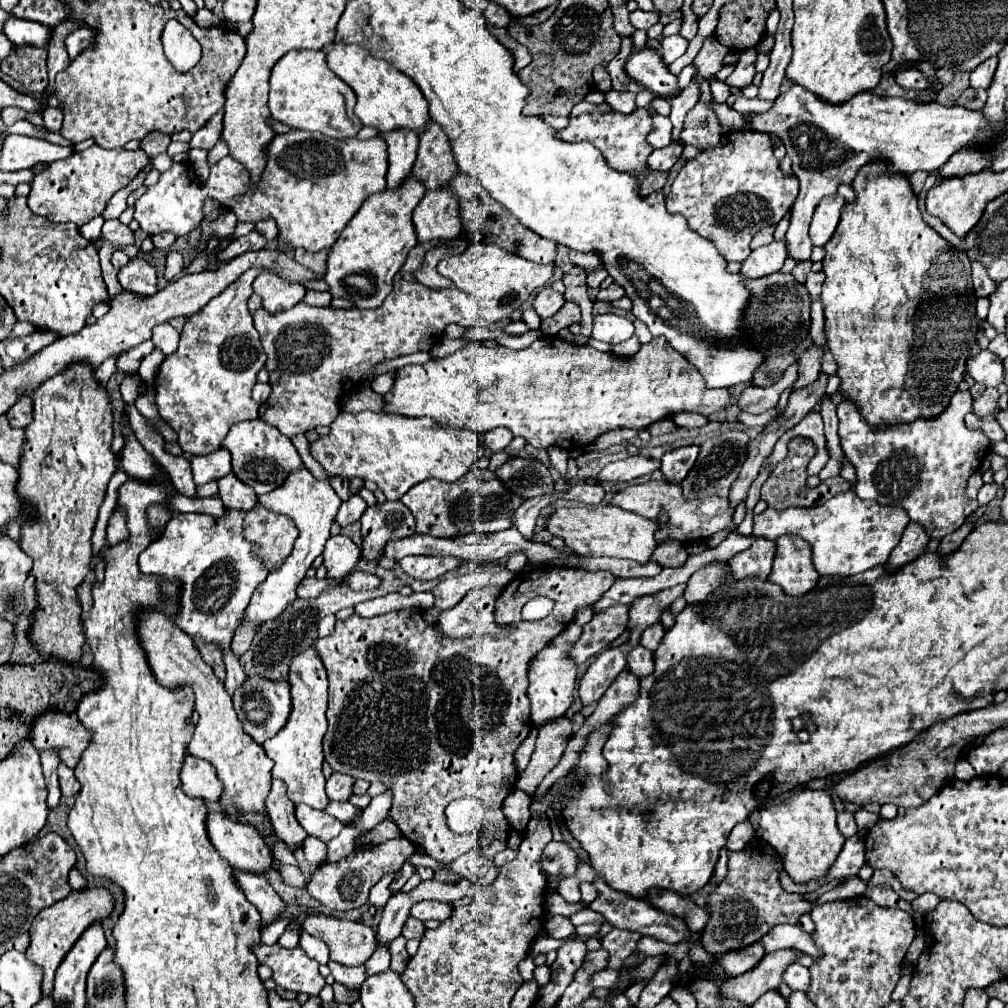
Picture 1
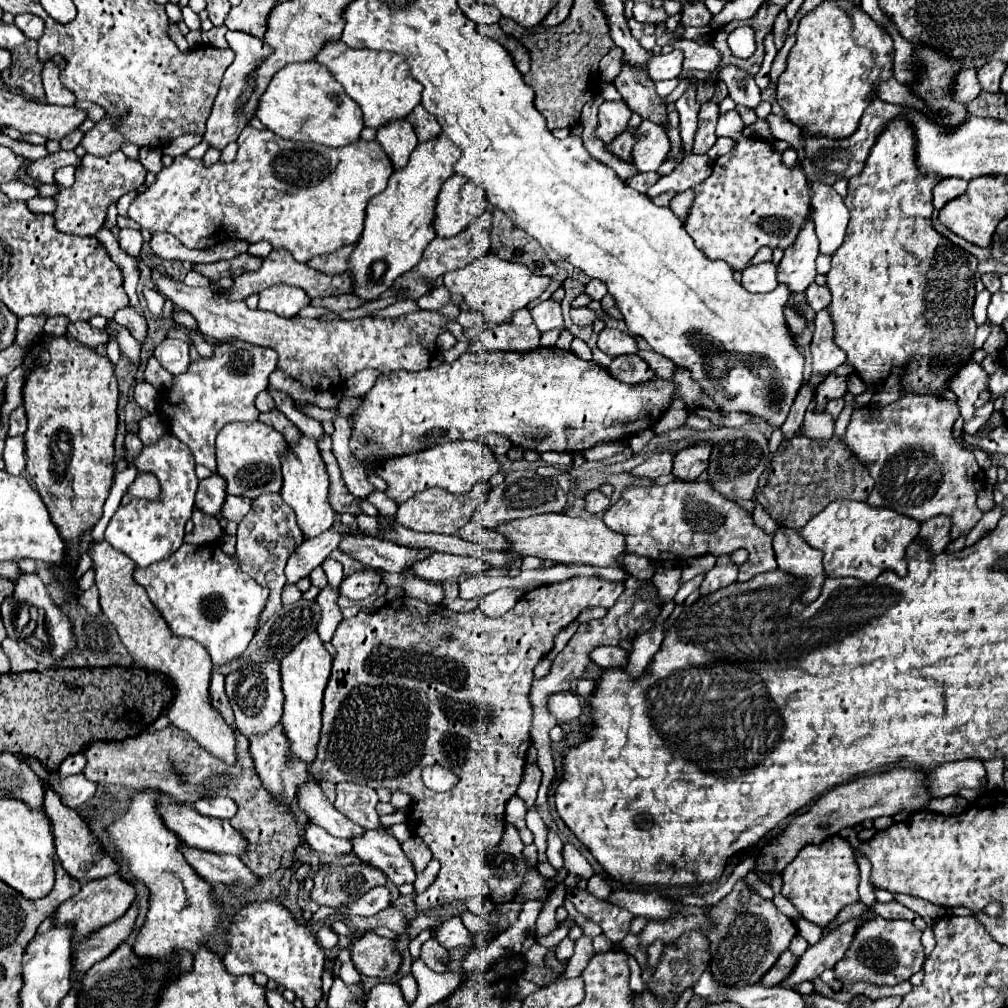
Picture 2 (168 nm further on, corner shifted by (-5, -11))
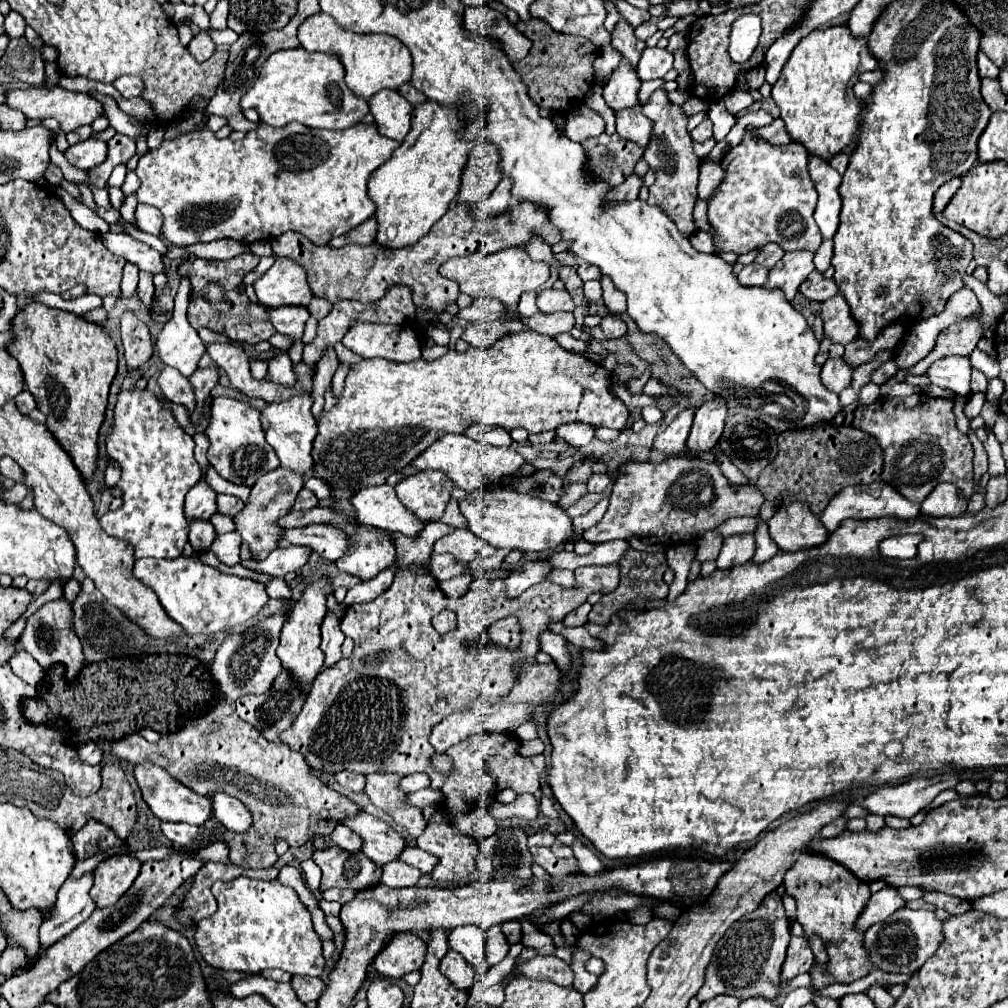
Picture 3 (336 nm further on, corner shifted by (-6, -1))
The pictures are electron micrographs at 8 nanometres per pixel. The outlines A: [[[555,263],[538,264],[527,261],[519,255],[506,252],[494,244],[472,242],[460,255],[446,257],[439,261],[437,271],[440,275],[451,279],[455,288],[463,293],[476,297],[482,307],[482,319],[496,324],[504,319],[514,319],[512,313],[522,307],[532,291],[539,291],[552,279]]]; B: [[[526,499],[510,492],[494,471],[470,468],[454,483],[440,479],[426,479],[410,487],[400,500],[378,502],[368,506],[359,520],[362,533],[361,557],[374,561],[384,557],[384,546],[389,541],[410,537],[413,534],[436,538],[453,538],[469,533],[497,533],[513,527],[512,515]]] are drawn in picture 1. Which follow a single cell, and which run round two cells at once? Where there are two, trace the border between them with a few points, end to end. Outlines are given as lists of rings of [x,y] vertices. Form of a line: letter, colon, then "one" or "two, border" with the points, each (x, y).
A: one
B: two, border (398, 500), (411, 513), (415, 521), (415, 533)

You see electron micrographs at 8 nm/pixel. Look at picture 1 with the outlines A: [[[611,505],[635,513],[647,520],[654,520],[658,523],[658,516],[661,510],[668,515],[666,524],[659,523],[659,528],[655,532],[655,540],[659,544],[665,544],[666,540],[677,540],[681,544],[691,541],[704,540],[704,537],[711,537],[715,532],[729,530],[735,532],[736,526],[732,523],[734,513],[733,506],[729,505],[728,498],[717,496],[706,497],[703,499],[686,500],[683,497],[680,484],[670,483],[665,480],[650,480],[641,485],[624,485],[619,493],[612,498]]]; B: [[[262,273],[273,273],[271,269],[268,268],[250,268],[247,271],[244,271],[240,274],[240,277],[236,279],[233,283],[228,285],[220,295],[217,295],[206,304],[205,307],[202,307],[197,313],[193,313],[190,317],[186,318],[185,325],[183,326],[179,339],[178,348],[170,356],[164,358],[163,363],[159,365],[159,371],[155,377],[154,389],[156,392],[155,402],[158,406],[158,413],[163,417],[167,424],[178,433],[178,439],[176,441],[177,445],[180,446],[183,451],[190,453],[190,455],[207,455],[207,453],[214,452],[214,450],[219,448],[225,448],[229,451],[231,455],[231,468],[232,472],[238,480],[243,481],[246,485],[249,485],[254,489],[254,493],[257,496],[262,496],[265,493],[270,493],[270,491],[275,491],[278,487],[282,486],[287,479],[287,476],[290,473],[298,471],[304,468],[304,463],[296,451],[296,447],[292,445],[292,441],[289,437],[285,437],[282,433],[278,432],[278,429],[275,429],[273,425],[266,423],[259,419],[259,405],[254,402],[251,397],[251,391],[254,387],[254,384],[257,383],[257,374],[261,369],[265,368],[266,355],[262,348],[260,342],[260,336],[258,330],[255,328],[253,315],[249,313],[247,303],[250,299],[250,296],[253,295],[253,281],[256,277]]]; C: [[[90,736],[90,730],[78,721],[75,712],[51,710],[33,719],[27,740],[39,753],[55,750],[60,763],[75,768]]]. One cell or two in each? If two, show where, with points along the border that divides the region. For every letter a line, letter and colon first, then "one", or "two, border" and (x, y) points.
A: one
B: two, border (258, 418), (242, 420), (233, 424), (221, 441), (221, 447)
C: one

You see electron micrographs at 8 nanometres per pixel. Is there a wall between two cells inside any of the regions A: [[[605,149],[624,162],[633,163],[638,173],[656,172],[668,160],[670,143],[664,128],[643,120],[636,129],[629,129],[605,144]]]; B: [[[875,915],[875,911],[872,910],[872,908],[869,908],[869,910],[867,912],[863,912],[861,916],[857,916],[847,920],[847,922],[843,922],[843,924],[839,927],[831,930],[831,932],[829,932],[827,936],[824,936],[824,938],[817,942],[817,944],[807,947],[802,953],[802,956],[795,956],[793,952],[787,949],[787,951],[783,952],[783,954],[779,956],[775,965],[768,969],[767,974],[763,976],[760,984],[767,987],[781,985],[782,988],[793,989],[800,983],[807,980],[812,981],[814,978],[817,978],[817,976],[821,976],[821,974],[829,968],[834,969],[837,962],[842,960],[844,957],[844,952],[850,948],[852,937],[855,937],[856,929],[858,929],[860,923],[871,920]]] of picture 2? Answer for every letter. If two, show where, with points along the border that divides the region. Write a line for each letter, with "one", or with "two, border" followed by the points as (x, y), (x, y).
A: two, border (636, 129), (633, 133), (634, 144), (630, 151), (632, 162)
B: two, border (800, 956), (791, 970), (781, 984)

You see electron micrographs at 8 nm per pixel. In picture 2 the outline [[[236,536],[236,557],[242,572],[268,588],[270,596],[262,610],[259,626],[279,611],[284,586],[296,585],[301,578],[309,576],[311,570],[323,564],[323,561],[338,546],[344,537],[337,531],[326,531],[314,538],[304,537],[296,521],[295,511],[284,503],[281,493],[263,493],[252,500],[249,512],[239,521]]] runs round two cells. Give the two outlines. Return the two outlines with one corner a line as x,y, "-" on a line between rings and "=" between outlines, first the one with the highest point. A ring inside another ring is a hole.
263,493
257,496
252,500
249,512
238,524
235,534
236,557
241,571
270,591
269,599
259,619
260,626
265,624
269,617
274,616
275,611
279,611
282,606
281,594
286,586
285,565
295,548
303,542
304,535
297,524
295,511
284,503
281,493
=
334,530
323,532
314,538
304,537
303,542
287,559
284,569
286,585
296,585
301,578
309,576
311,570
323,564
323,561
339,546
339,541
343,537
342,533

